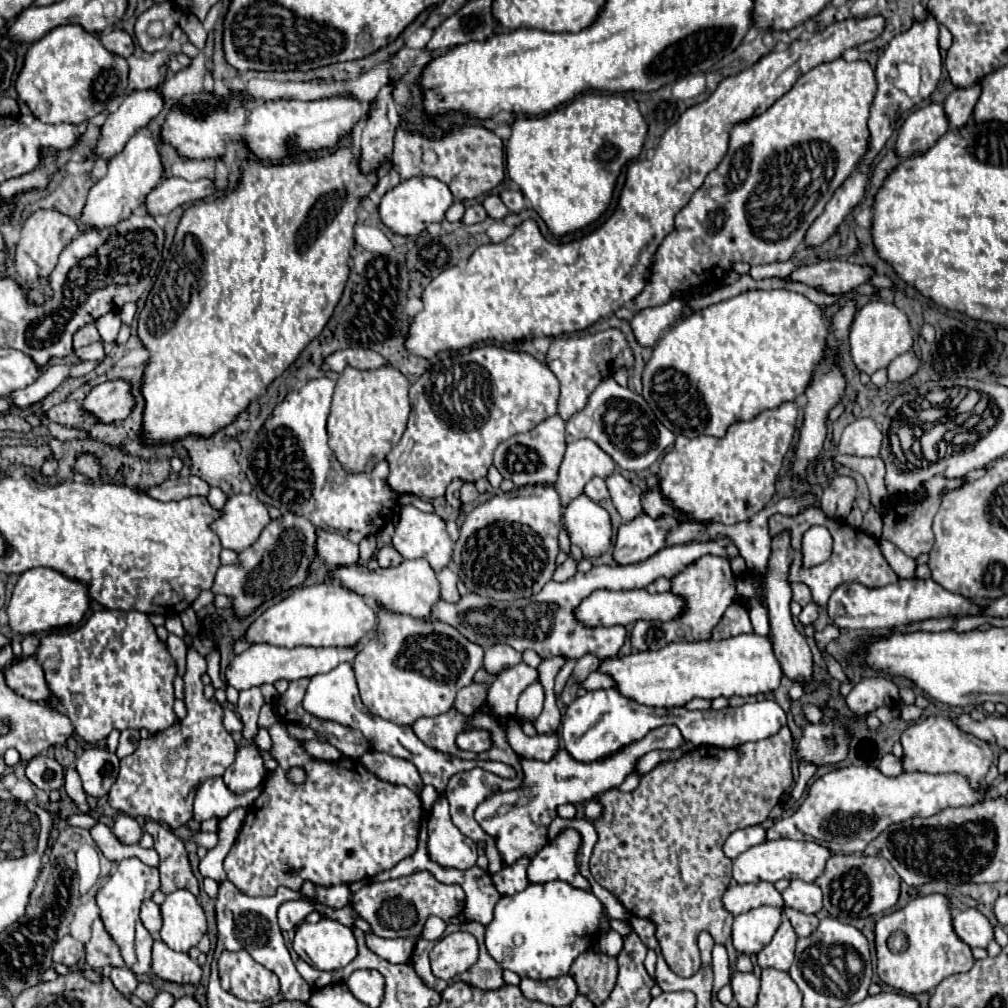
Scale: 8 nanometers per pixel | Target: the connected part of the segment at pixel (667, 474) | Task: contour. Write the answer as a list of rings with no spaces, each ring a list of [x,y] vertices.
[[[784,402],[782,406],[774,408],[774,410],[764,410],[762,414],[758,414],[756,418],[752,418],[750,422],[734,422],[726,436],[724,438],[712,438],[712,436],[696,436],[696,438],[686,438],[686,436],[676,436],[676,442],[674,442],[674,448],[666,454],[666,458],[662,458],[660,462],[660,492],[664,498],[668,498],[672,502],[672,506],[682,512],[682,514],[688,514],[690,518],[696,518],[696,520],[714,520],[714,522],[722,522],[722,524],[738,524],[742,520],[748,520],[752,518],[756,512],[760,512],[768,502],[770,498],[774,496],[774,484],[776,484],[776,476],[780,472],[780,466],[782,466],[782,458],[784,454],[788,452],[790,448],[790,442],[792,442],[792,436],[794,436],[794,430],[796,430],[796,420],[798,420],[798,406],[794,402]]]

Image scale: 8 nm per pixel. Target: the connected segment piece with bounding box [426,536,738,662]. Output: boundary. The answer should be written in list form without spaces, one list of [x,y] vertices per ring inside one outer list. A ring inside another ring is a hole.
[[[726,536],[726,538],[714,538],[714,540],[692,540],[688,544],[678,544],[678,546],[666,546],[658,550],[654,556],[636,562],[636,564],[612,564],[612,566],[594,566],[590,572],[576,572],[570,580],[566,582],[554,582],[550,580],[542,592],[514,600],[514,602],[498,602],[490,600],[484,596],[478,596],[474,592],[468,592],[466,596],[460,596],[458,602],[446,602],[438,600],[434,608],[430,610],[430,618],[426,622],[446,622],[454,626],[462,636],[466,636],[470,642],[490,648],[494,644],[508,644],[514,650],[534,650],[538,652],[540,658],[554,658],[562,656],[566,660],[578,660],[584,654],[594,654],[598,660],[614,658],[618,650],[624,644],[626,630],[624,626],[614,626],[614,628],[584,628],[576,622],[574,618],[574,608],[590,596],[598,588],[610,588],[610,590],[628,590],[628,588],[646,588],[652,584],[658,576],[672,578],[674,574],[682,572],[690,562],[698,560],[704,554],[714,554],[714,556],[724,556],[724,558],[734,558],[738,556],[736,544]]]

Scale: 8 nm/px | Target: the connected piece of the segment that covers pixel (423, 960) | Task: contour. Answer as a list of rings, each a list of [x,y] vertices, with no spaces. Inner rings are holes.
[[[418,940],[418,942],[416,942],[416,946],[414,946],[414,952],[412,952],[410,962],[412,962],[414,970],[416,970],[416,972],[418,972],[418,976],[424,980],[424,984],[426,984],[426,986],[434,988],[436,992],[442,992],[444,988],[448,988],[448,986],[450,986],[450,982],[436,978],[436,976],[432,974],[432,970],[430,970],[428,954],[430,954],[430,950],[434,948],[434,944],[436,944],[436,942],[430,942],[430,940]]]

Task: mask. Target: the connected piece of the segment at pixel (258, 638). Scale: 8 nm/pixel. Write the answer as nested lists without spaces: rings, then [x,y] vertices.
[[[316,584],[296,588],[288,598],[270,606],[262,616],[258,616],[246,630],[246,642],[268,642],[274,646],[294,648],[294,646],[354,646],[366,632],[376,626],[376,614],[366,600],[340,584]]]

